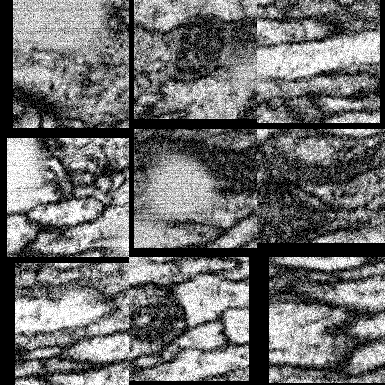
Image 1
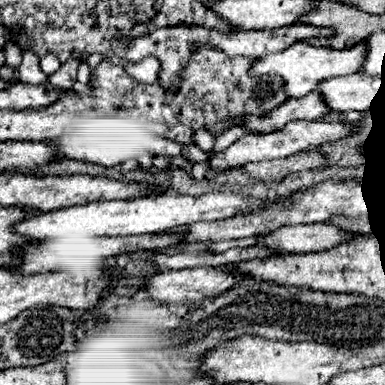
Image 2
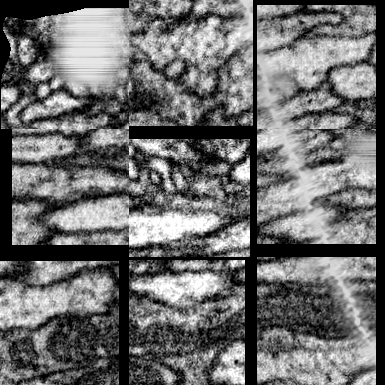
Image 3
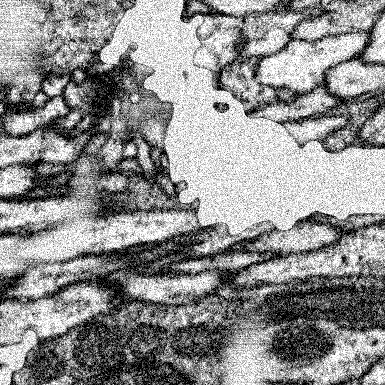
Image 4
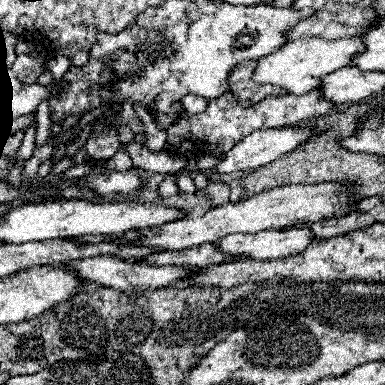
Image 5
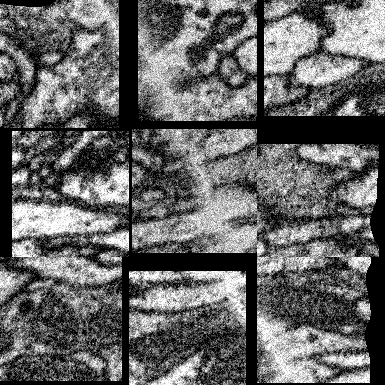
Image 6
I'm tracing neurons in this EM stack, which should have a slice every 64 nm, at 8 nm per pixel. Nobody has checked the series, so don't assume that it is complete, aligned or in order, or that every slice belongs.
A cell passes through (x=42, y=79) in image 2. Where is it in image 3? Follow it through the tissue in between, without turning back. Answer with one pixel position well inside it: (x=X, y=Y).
(x=78, y=88)

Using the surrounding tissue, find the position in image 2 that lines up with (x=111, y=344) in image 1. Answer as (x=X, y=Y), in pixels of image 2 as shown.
(x=329, y=232)

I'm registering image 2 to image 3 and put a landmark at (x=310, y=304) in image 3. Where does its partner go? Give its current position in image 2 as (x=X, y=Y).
(x=279, y=307)

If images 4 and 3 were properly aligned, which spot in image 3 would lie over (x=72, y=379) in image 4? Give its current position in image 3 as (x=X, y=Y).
(x=46, y=370)

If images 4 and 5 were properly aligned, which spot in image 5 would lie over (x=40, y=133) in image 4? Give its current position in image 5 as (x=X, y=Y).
(x=42, y=112)

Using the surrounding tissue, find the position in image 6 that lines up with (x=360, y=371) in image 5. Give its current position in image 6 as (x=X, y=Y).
(x=307, y=366)

